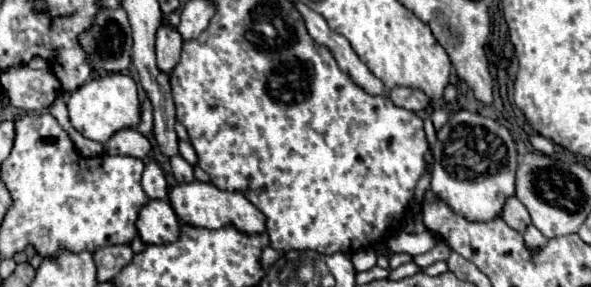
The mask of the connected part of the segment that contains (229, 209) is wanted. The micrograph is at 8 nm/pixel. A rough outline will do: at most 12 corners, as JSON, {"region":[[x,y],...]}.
{"region":[[212,182],[176,184],[168,200],[182,222],[266,230],[244,192]]}

